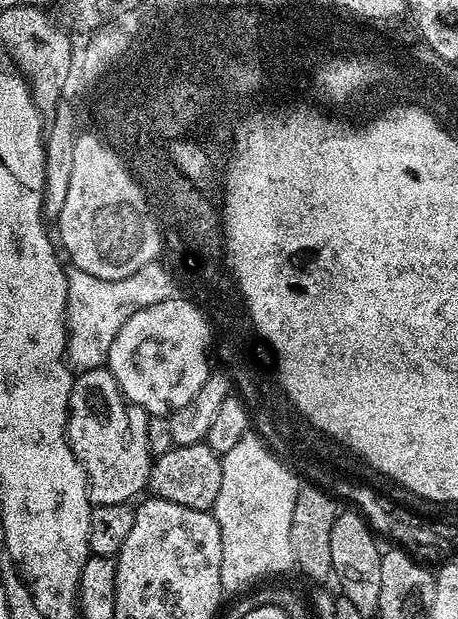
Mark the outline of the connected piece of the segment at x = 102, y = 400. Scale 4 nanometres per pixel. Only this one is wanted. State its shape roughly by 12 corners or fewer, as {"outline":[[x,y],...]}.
{"outline":[[109,369],[75,377],[66,439],[94,506],[147,489],[150,418]]}

